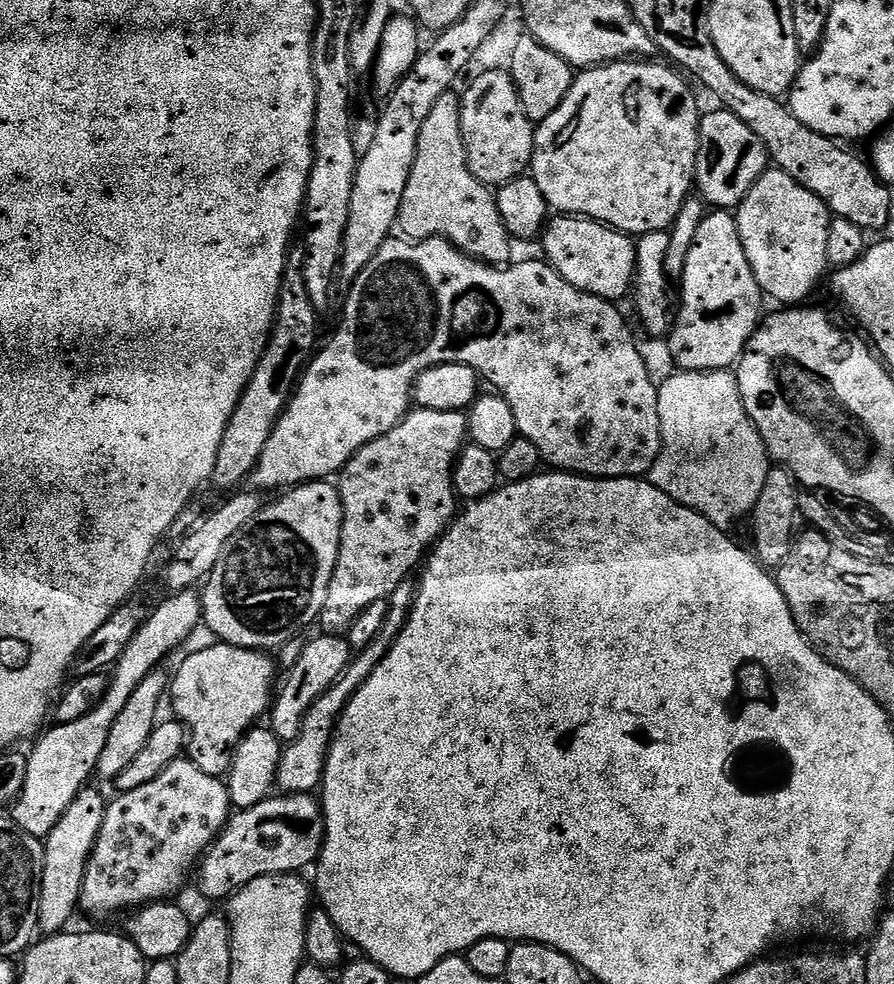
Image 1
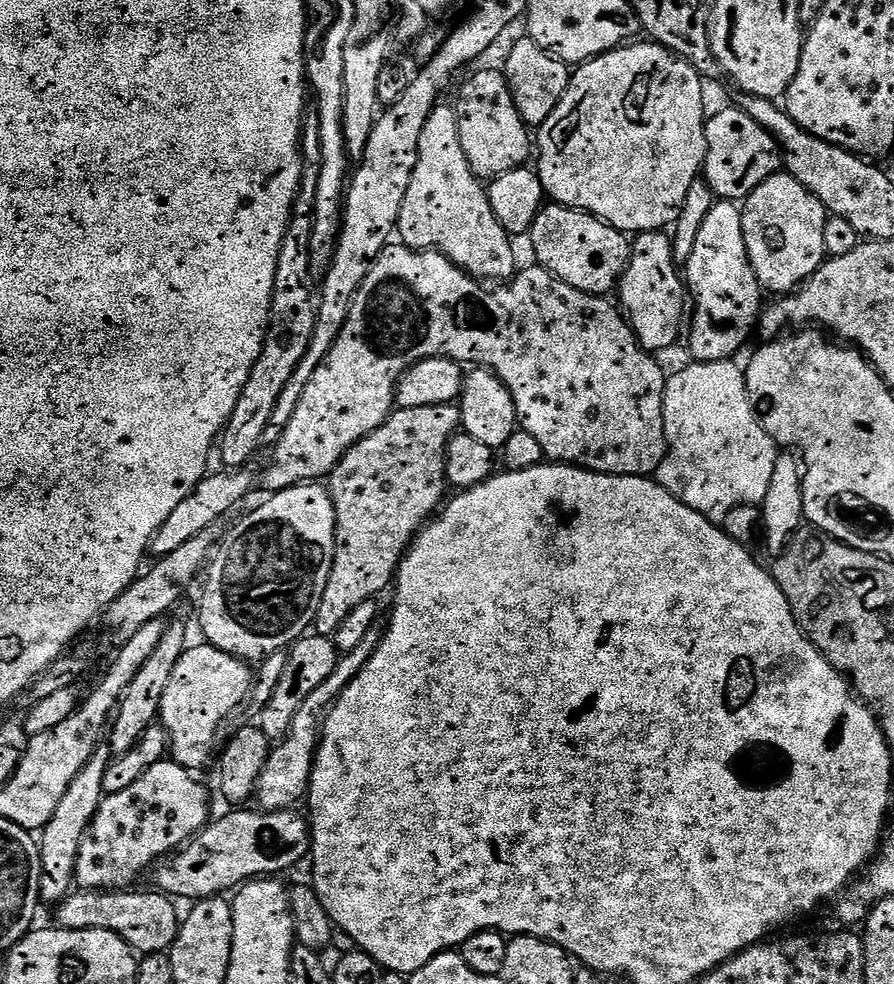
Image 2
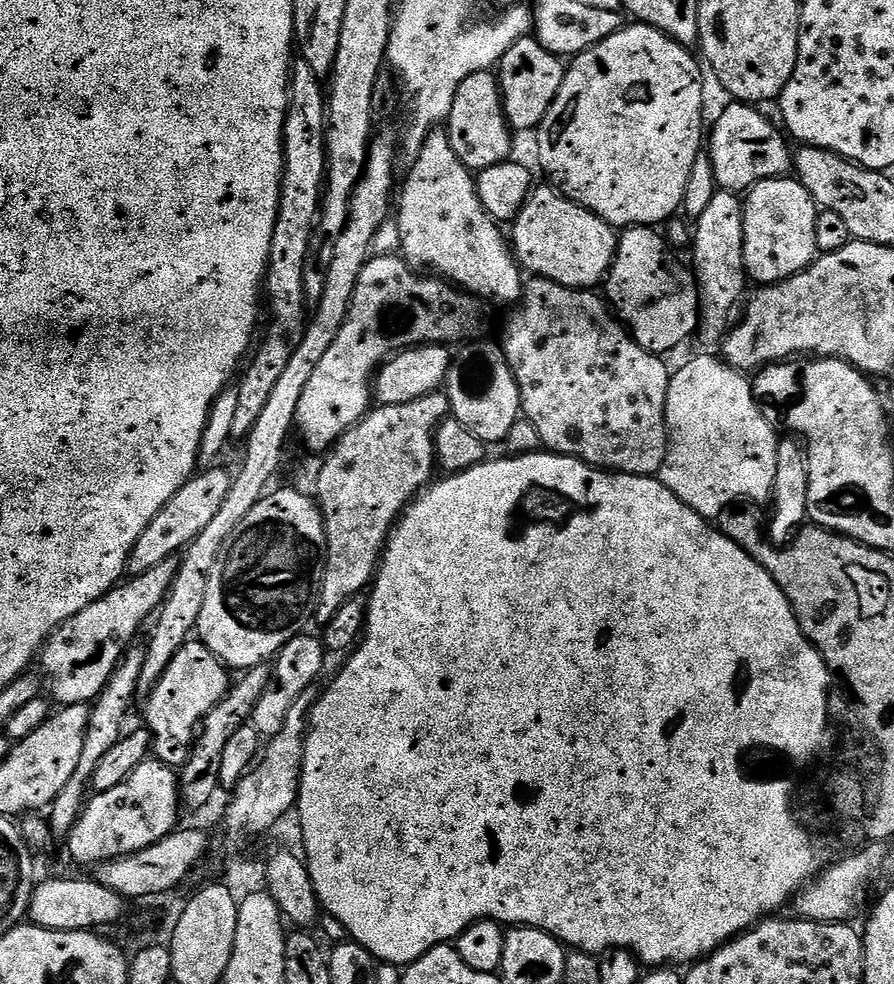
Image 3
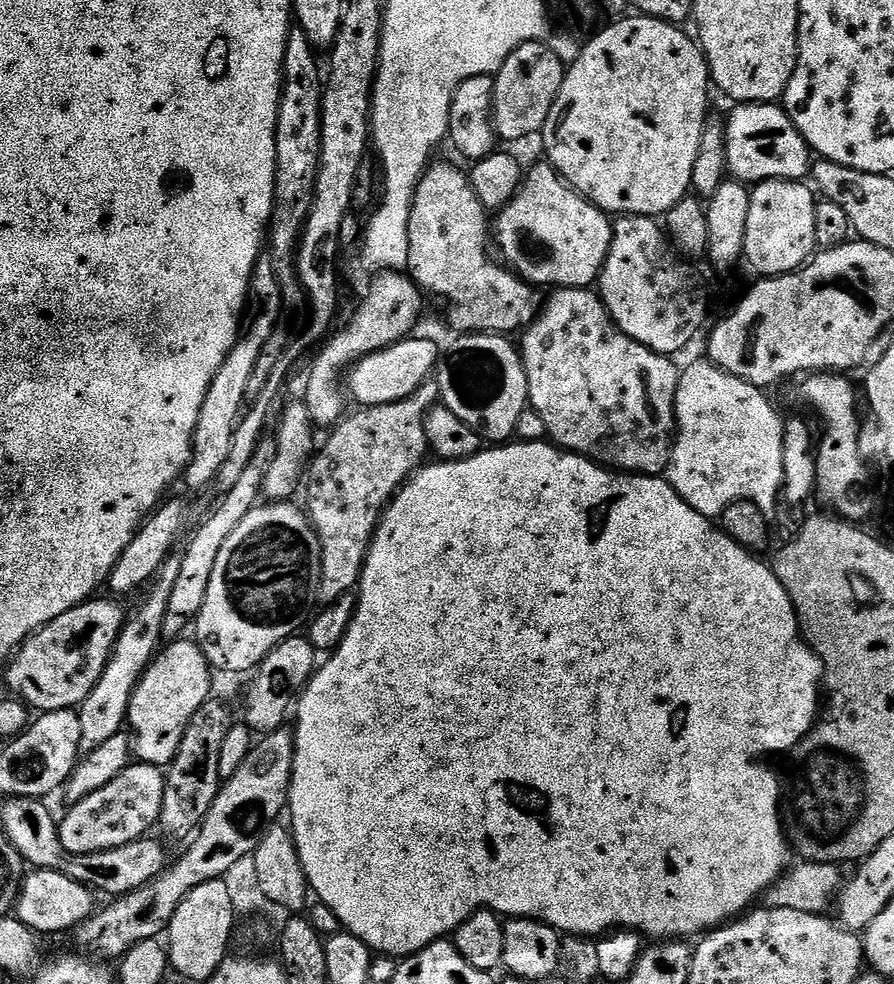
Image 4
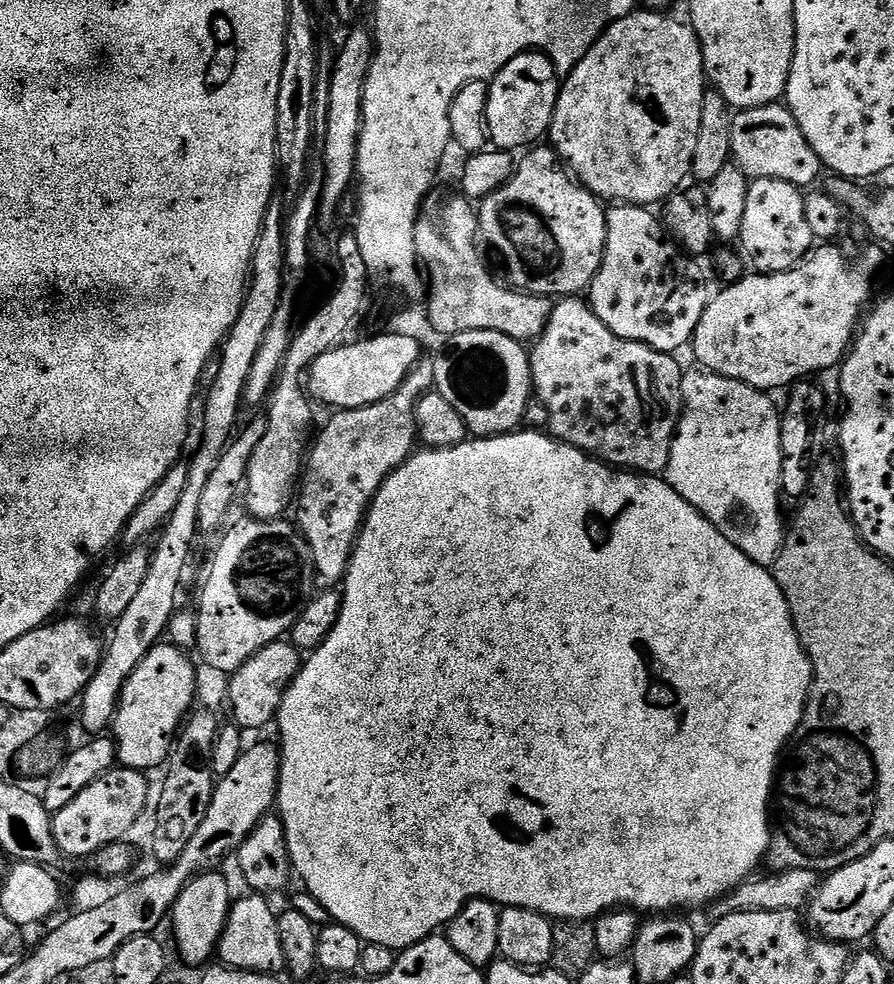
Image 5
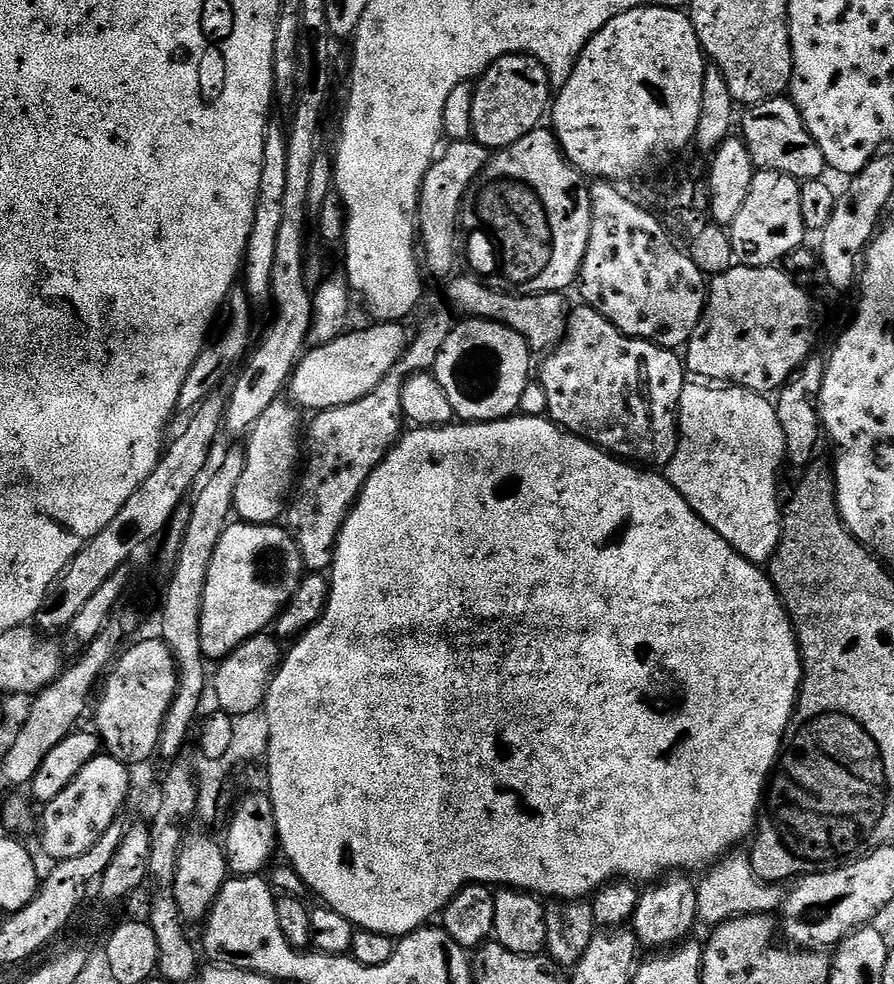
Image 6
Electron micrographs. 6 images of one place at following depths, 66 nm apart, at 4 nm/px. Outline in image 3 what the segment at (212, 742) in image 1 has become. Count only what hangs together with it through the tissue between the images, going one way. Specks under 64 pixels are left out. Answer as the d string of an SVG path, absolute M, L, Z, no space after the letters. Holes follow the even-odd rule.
M189 642L178 650L174 662L158 682L152 695L147 697L144 708L146 727L152 733L152 752L173 770L180 770L189 759L197 740L198 729L212 710L229 693L229 669L206 645Z

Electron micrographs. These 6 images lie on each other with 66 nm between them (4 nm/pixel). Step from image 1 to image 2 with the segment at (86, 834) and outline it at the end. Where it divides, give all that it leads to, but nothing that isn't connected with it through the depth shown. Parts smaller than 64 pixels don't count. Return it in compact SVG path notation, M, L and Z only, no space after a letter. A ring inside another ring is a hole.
M101 742L90 754L90 762L78 770L74 782L70 782L70 790L62 794L62 802L58 802L58 810L54 810L54 818L38 836L40 845L40 898L45 905L59 905L65 896L73 891L76 879L76 863L78 850L82 846L82 838L88 833L90 822L105 798L104 779L106 770L114 759L114 753L107 743Z

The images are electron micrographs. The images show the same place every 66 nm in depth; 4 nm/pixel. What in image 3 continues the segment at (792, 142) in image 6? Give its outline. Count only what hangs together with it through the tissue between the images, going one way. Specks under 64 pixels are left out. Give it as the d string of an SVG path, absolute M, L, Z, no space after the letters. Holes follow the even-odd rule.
M747 102L729 103L729 108L710 128L710 155L714 162L714 178L723 191L737 194L747 193L763 180L774 180L785 175L793 167L794 152L779 127L775 128L759 111L759 107Z

